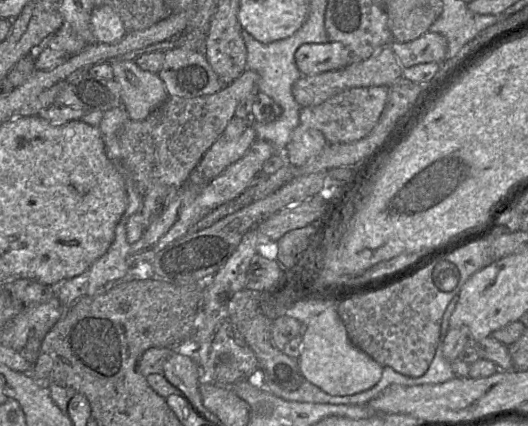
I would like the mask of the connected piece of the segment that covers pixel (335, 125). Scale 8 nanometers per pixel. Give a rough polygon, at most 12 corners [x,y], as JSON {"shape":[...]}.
{"shape":[[387,86],[352,88],[302,107],[300,125],[329,144],[378,123]]}

